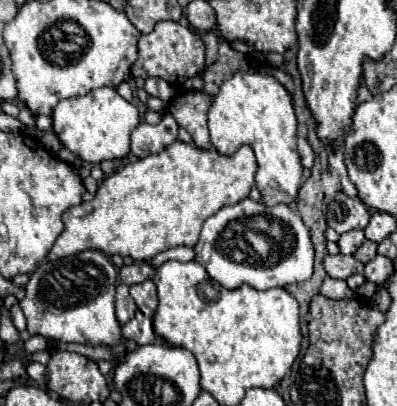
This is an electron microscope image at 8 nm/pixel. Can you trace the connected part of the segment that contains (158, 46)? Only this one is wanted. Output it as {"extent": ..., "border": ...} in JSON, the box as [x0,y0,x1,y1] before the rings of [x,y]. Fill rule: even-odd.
{"extent":[131,22,205,86],"border":[[[157,22],[151,34],[139,38],[139,58],[131,68],[131,74],[137,78],[165,78],[167,82],[181,86],[187,78],[197,76],[205,68],[205,44],[199,32],[191,32],[189,28],[181,26],[179,22]]]}

